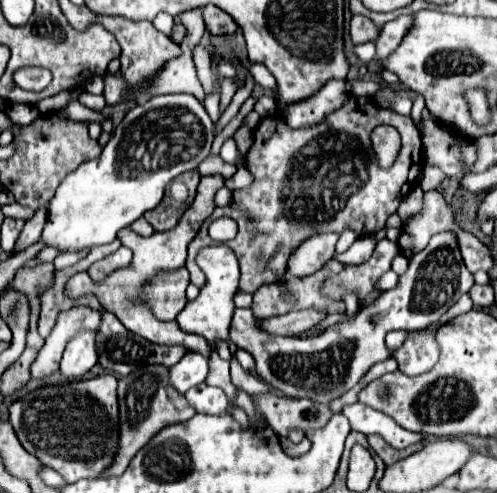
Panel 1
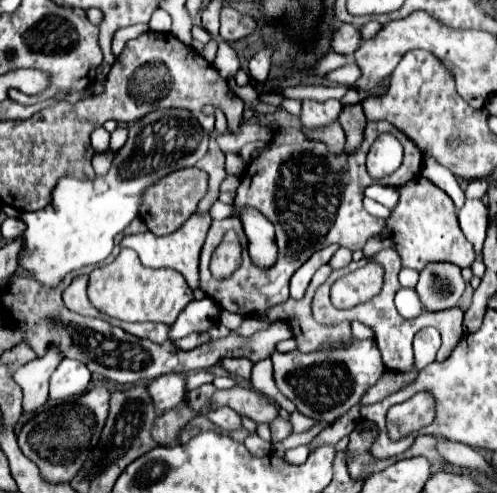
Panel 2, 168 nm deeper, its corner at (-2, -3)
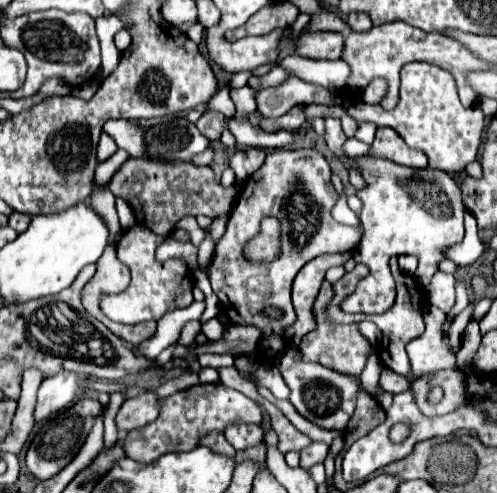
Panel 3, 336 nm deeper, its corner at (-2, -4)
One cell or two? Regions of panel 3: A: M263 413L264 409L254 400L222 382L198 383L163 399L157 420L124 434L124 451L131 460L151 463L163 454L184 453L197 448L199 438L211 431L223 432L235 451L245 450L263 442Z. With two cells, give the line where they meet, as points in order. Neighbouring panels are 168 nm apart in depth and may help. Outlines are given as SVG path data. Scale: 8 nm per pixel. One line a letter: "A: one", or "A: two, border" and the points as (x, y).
A: two, border (260, 425), (251, 422), (231, 422), (223, 431)

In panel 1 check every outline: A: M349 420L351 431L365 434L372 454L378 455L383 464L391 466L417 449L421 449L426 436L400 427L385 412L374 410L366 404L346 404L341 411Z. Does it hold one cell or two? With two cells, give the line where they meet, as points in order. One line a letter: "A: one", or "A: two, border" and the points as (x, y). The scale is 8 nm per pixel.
A: two, border (366, 436), (371, 433), (379, 435), (395, 449), (402, 449), (411, 444), (421, 444)

